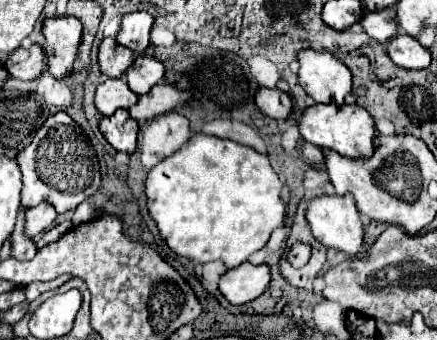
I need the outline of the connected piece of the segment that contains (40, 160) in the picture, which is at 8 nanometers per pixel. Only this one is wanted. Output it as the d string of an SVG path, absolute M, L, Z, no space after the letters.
M58 111L46 119L32 143L18 153L16 163L22 173L22 205L26 209L48 201L54 205L56 213L62 215L70 209L76 209L100 187L100 165L96 151L82 127L64 111Z

